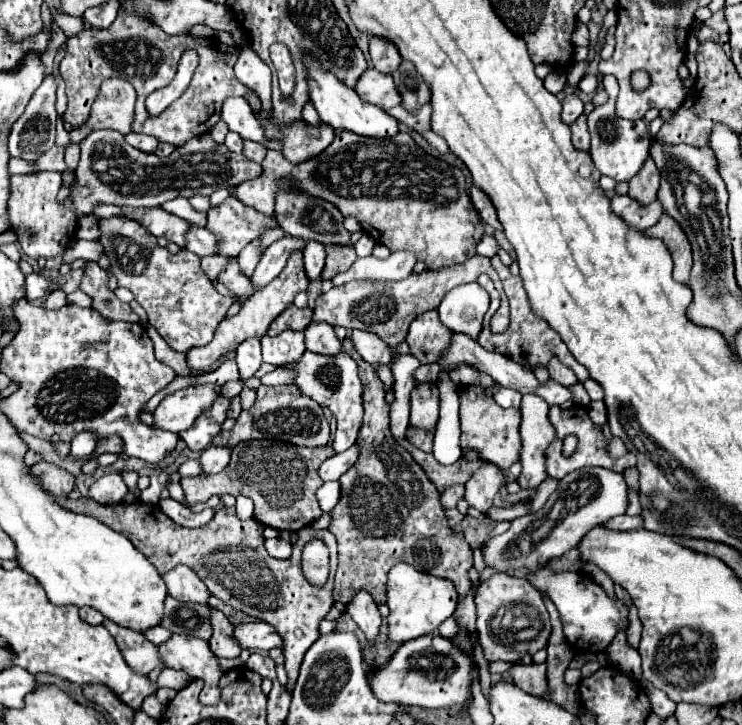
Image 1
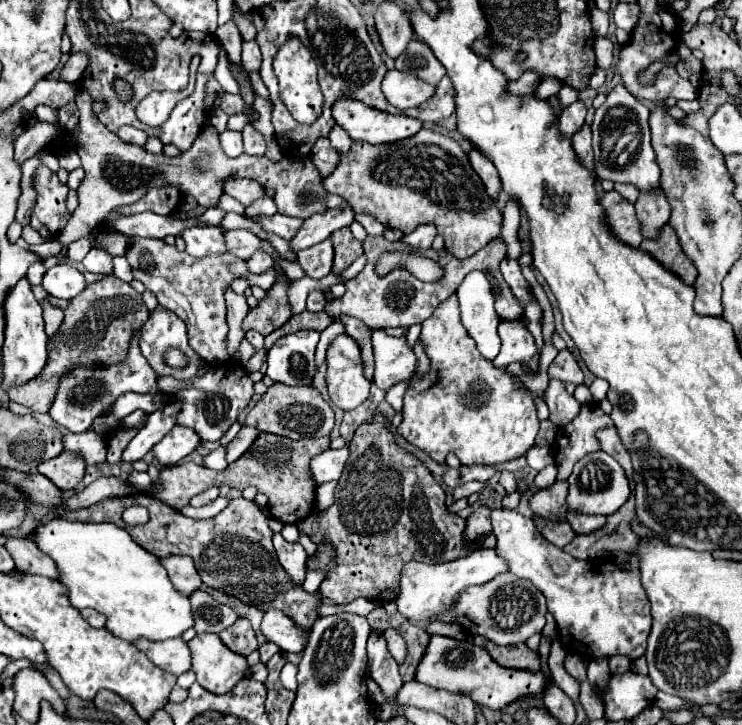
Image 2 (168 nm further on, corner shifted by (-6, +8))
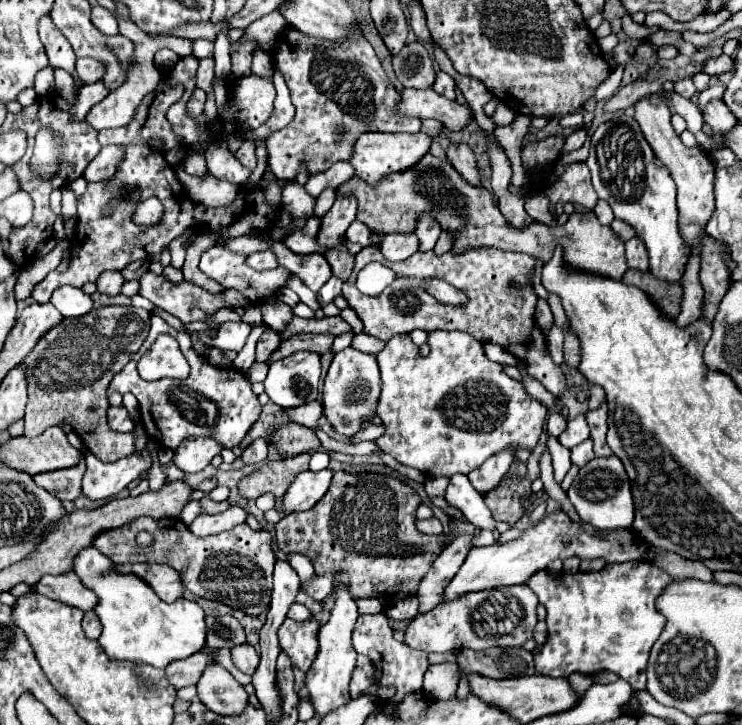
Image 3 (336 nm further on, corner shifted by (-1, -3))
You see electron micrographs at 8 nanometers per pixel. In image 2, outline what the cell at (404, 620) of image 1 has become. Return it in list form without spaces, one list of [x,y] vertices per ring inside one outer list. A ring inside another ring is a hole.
[[[476,548],[476,552],[460,560],[446,562],[446,564],[434,564],[434,566],[410,560],[408,564],[404,564],[402,576],[400,576],[400,592],[396,598],[398,612],[408,620],[432,620],[432,616],[440,616],[448,612],[448,608],[456,604],[456,596],[464,588],[484,584],[506,570],[508,570],[506,562],[498,558],[494,550],[484,550],[484,548]]]

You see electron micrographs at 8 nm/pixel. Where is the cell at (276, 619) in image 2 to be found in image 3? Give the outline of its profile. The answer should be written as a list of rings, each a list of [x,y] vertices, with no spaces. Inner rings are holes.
[[[285,619],[285,623],[279,629],[281,649],[291,657],[293,665],[299,667],[303,673],[309,671],[311,661],[315,661],[315,651],[319,649],[317,633],[319,633],[317,619],[309,621]]]

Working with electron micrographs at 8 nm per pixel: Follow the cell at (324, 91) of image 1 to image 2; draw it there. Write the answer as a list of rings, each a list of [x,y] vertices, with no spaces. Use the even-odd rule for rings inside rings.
[[[344,96],[332,106],[332,116],[350,134],[352,140],[370,144],[404,140],[408,136],[414,136],[422,128],[422,122],[416,118],[380,112]]]

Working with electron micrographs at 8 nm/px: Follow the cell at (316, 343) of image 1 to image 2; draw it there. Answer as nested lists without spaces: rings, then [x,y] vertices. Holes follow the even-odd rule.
[[[340,334],[328,346],[326,358],[326,382],[330,400],[342,410],[352,410],[360,406],[368,398],[370,382],[362,374],[358,344],[348,334]]]

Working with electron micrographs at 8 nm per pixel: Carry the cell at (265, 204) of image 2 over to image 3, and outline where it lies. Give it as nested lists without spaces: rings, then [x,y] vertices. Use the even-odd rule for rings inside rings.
[[[273,243],[271,249],[275,251],[279,265],[283,265],[289,273],[297,275],[311,291],[317,293],[329,281],[331,267],[323,255],[295,255],[283,243]]]

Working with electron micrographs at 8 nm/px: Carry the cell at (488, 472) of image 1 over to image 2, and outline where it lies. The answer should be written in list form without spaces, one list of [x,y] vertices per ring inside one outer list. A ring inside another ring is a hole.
[[[482,504],[480,508],[476,508],[470,516],[468,516],[468,520],[466,520],[466,536],[468,536],[468,540],[476,540],[476,536],[480,536],[480,534],[488,534],[490,530],[492,530],[492,524],[490,524],[490,512],[492,512],[492,508],[488,506],[488,504]]]

